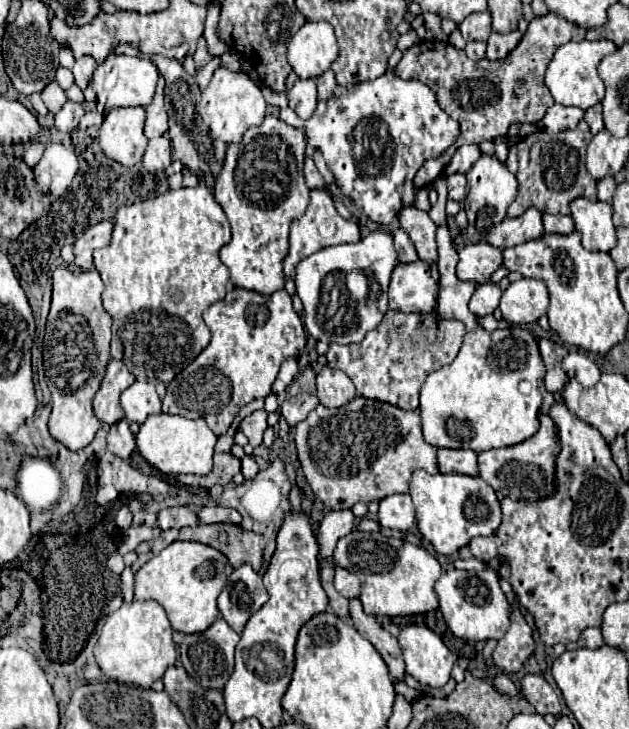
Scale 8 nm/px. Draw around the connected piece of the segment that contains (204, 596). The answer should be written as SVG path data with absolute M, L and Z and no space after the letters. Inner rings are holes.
M173 541L137 571L135 599L155 599L165 609L175 631L201 633L219 616L217 598L231 571L233 567L221 551L195 541Z

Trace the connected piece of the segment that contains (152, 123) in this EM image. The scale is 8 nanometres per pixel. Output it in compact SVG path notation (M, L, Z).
M163 77L159 79L157 83L157 91L155 91L155 99L153 103L147 107L147 121L145 121L145 135L149 139L153 137L161 137L165 131L167 131L167 109L165 109L165 103L163 103L163 87L165 87L165 81Z

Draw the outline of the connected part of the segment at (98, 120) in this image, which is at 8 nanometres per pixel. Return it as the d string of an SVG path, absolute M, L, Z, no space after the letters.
M87 112L80 120L79 129L85 130L90 126L96 125L101 126L104 121L104 115L100 115L99 113L95 112Z

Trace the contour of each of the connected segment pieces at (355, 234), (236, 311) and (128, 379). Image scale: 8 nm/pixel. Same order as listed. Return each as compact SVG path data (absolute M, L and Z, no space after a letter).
M313 189L309 193L309 207L305 211L305 215L297 221L291 223L291 233L289 233L289 249L283 261L283 273L285 277L295 277L295 267L299 261L303 261L305 257L321 251L323 247L331 247L331 245L343 245L343 243L357 243L361 239L361 229L357 223L343 219L335 205L333 205L333 197L329 191L325 189Z
M235 287L233 291L227 293L223 301L211 305L203 313L203 319L213 333L211 343L197 355L197 359L189 367L185 367L167 385L167 395L163 397L161 411L171 415L183 415L189 419L205 417L207 425L217 435L223 435L227 433L229 425L233 423L235 415L243 405L251 403L257 397L267 397L271 393L271 385L277 379L281 363L289 357L297 357L305 349L305 329L299 315L293 311L291 297L287 291L275 291L273 295L259 295L255 291Z
M111 359L107 365L107 373L101 381L101 387L97 395L93 397L93 411L99 421L113 425L125 417L121 405L119 405L119 395L135 381L133 373L127 369L123 361Z

